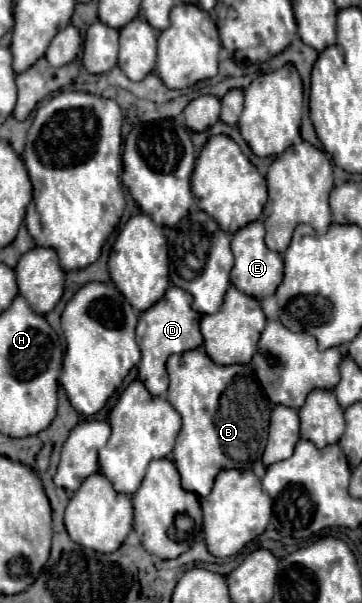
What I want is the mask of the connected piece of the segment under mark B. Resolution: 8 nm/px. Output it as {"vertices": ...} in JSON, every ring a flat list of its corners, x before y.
{"vertices":[[203,346,173,354,167,360,167,372,171,378,167,400,183,418,171,460,181,474,183,488,205,498,221,470,253,470,261,460,267,444,271,404,251,366,213,364]]}

